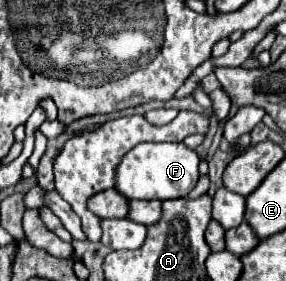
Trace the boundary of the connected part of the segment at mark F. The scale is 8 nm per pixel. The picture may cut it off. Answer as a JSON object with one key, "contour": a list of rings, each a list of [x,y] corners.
{"contour":[[[139,143],[115,169],[115,189],[127,199],[177,199],[187,197],[199,179],[199,155],[183,143]]]}

